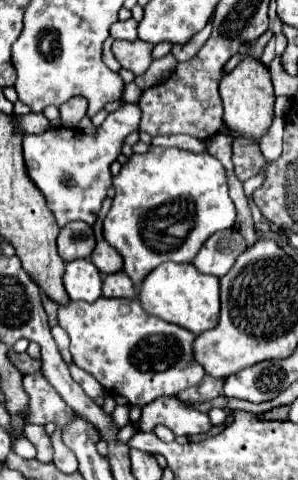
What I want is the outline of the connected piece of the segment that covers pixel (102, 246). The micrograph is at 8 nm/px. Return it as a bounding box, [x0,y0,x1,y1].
[92,198,122,274]

